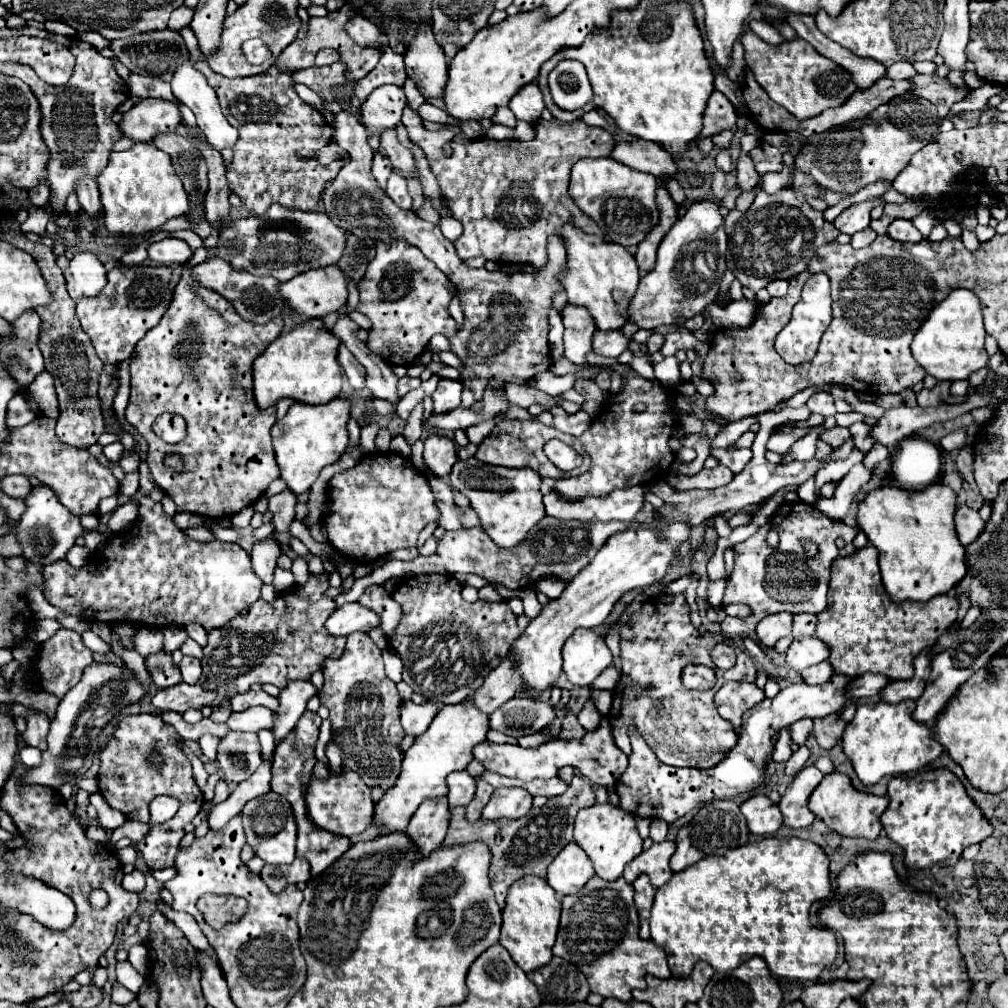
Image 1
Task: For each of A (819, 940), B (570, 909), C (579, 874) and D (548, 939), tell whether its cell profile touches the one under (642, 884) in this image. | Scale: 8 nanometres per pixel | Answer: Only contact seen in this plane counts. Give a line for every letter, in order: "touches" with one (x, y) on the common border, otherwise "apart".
A: touches (650, 913)
B: touches (637, 914)
C: apart
D: apart

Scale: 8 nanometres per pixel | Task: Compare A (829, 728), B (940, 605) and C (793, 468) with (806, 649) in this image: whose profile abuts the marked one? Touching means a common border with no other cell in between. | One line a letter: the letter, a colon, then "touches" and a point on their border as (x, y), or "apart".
A: apart
B: touches (825, 644)
C: apart

